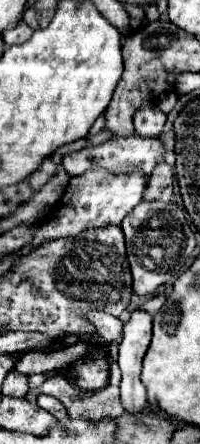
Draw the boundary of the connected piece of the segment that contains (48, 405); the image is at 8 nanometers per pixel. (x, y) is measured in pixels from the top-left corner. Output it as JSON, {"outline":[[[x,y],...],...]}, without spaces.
{"outline":[[[37,396],[37,404],[43,408],[43,410],[47,410],[47,412],[51,412],[57,420],[63,420],[63,418],[67,418],[67,410],[65,410],[65,406],[57,400],[57,398],[53,398],[53,396]]]}

